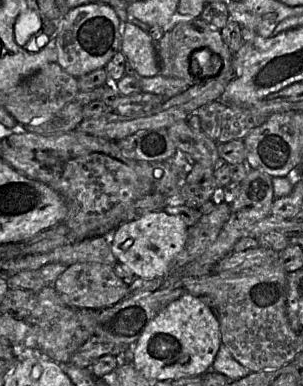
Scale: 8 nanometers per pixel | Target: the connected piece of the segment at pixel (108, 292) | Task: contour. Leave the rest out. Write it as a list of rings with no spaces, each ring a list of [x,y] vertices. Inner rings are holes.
[[[86,262],[69,266],[56,280],[54,287],[61,299],[71,308],[101,310],[124,299],[129,285],[115,274],[113,266]]]

